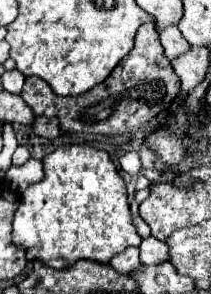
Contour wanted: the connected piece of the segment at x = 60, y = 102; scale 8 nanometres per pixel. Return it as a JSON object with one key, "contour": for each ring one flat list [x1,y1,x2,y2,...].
{"contour":[[144,23,136,33,136,45,132,47,132,51,110,73,110,79,106,79,98,87,76,97,58,97,54,95,50,85,40,77,26,77,20,95,34,111,34,115,56,117,60,121,62,131,122,135,132,127,140,127,150,119,154,119,158,113,166,109,166,105,178,93,180,93,178,75,174,75,174,69,168,57,164,55,158,31,154,23]]}

